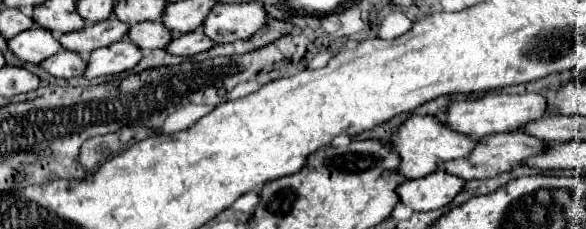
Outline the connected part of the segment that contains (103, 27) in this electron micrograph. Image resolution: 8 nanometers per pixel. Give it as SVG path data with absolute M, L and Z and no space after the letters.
M110 18L110 20L96 22L92 26L84 26L82 30L76 30L76 32L60 34L56 40L60 42L60 46L64 50L76 52L80 56L88 56L96 48L122 40L126 36L126 32L128 32L128 24L124 24L116 18Z

